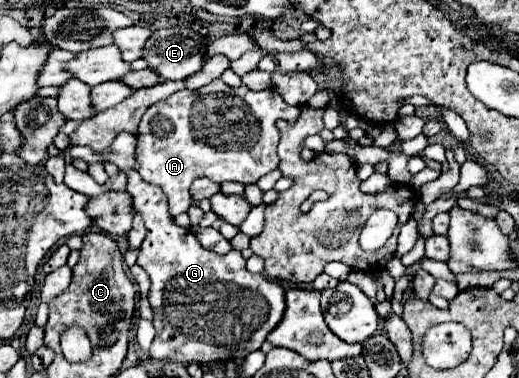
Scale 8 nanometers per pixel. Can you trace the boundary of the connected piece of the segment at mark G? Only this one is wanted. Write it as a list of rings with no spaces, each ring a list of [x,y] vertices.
[[[124,170],[128,176],[128,194],[134,200],[134,208],[142,214],[148,234],[140,246],[138,266],[146,270],[152,280],[150,286],[150,306],[154,310],[154,328],[156,338],[150,346],[150,356],[154,362],[228,362],[244,360],[250,352],[260,350],[266,336],[278,326],[286,310],[286,290],[264,278],[262,274],[252,274],[246,270],[246,260],[238,250],[230,250],[226,256],[218,256],[200,246],[196,236],[188,228],[180,228],[168,212],[166,194],[160,186],[148,184],[140,178],[136,170]]]

